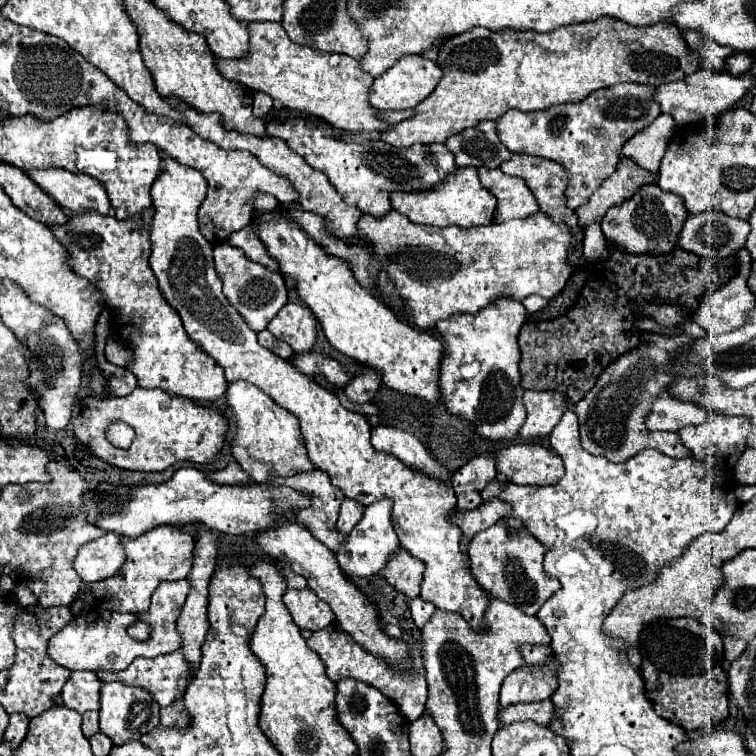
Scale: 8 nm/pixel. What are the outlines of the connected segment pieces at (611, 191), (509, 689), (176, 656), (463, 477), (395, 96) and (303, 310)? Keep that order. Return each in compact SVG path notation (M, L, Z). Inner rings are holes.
M621 157L617 167L615 167L615 173L609 175L589 197L589 201L581 207L575 209L575 215L577 215L577 221L579 221L579 227L585 229L589 227L591 223L597 223L605 217L605 213L617 205L621 201L627 201L631 199L643 185L647 183L657 183L659 175L657 173L651 173L643 167L639 167L633 159L629 157Z
M551 657L545 669L515 669L503 681L499 707L505 709L517 703L531 703L549 699L555 691L555 659Z
M177 649L173 653L151 657L151 659L149 657L137 657L127 669L123 669L119 673L97 673L97 675L101 681L123 681L127 685L143 687L143 689L153 693L155 701L161 707L169 707L171 703L175 703L185 693L185 687L187 687L191 673L193 673L193 669L191 669L191 663L185 659L183 649Z
M473 457L467 465L455 471L453 475L453 491L457 495L457 511L477 509L483 499L479 491L487 485L487 481L495 479L495 465L491 465L491 457Z
M405 55L373 81L369 89L369 103L375 109L411 109L431 93L439 77L441 77L441 69L431 59L423 55ZM427 79L429 79L429 85L427 85Z
M287 303L267 325L267 329L285 341L295 353L307 353L317 341L317 317L303 303Z

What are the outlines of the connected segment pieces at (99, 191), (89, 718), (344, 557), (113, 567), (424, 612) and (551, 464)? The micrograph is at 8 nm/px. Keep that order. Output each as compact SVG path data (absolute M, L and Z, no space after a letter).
M59 167L29 169L27 175L65 211L79 213L79 209L95 209L103 215L111 211L103 185L89 175L71 173Z
M87 711L83 713L83 723L81 723L81 731L85 737L91 737L99 731L99 713L97 711Z
M381 499L363 509L361 521L351 529L351 533L345 537L339 551L335 553L343 573L357 577L371 577L377 575L389 563L391 557L395 557L395 551L399 549L399 539L391 523L391 503L393 503L391 499Z
M105 533L83 545L73 559L73 569L85 585L113 577L125 563L125 549L119 535Z
M415 597L415 599L411 601L409 609L411 609L413 621L415 621L415 625L417 625L419 629L423 629L423 627L425 627L425 623L427 623L427 621L433 617L433 613L435 613L435 605L425 603L425 601L423 601L423 599L419 599L419 597Z
M515 443L495 455L497 473L519 485L555 483L563 475L563 463L549 449L535 443Z

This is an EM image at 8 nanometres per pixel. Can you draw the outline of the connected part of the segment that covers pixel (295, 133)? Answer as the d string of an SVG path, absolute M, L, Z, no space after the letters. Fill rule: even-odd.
M283 111L283 121L267 121L267 133L271 137L281 137L287 147L299 153L311 167L325 173L331 185L341 191L343 201L359 207L363 213L383 217L391 207L391 193L405 191L417 193L435 187L445 181L449 173L457 171L455 159L451 151L441 143L431 145L411 145L411 147L391 147L383 141L369 141L365 145L359 143L343 143L333 139L331 135L319 133L301 123L303 113Z

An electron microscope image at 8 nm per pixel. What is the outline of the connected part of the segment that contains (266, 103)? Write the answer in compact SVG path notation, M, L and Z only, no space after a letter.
M257 91L255 99L253 99L253 113L255 113L255 117L263 117L263 113L267 113L267 109L273 109L273 99L267 93Z

